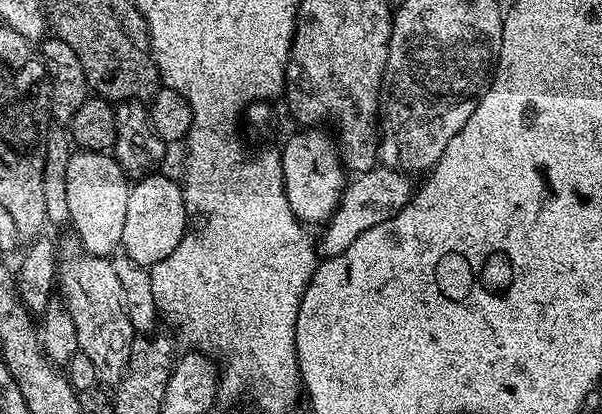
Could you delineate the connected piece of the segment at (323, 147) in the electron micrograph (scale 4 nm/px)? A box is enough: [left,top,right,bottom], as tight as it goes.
[279,129,347,224]

